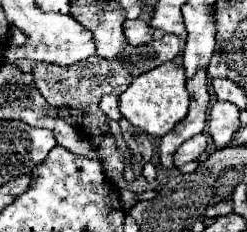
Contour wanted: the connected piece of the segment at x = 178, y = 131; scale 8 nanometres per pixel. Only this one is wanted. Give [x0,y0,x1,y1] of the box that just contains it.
[160,71,210,167]

